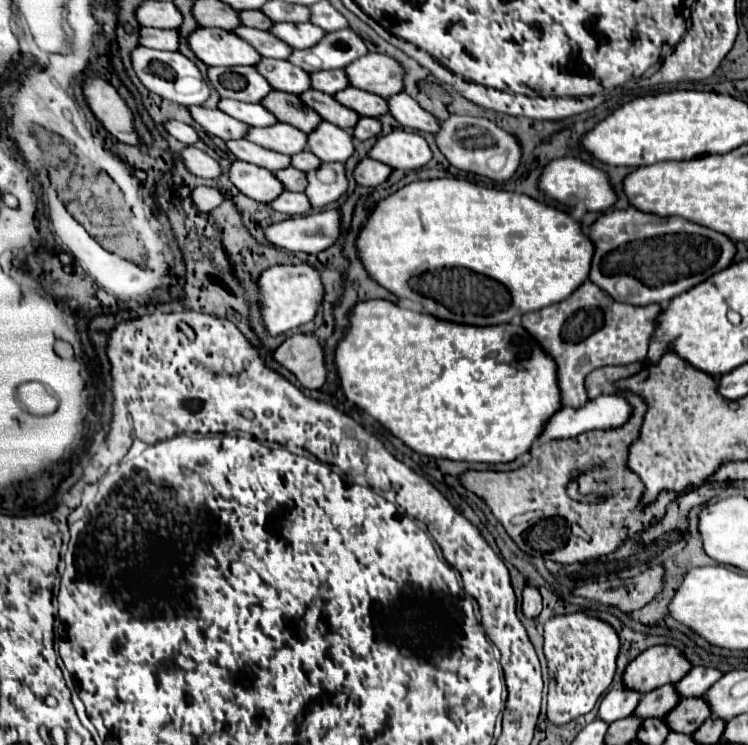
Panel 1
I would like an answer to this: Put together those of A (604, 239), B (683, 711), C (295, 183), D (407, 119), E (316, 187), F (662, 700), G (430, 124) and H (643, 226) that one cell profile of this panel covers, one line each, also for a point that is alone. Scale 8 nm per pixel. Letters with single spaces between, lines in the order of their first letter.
A H
B
C
D G
E
F

